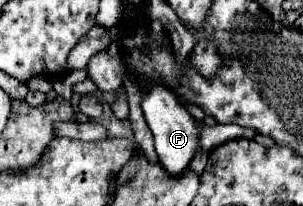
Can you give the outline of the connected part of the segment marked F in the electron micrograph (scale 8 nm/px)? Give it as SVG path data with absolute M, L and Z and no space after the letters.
M153 85L149 93L143 93L141 99L141 109L145 115L145 121L153 133L155 139L155 151L159 155L161 167L171 175L171 177L181 177L181 173L187 171L189 163L193 161L197 151L211 151L217 145L229 141L229 139L248 138L252 139L257 135L257 131L251 128L244 128L235 124L199 125L189 111L173 97L169 89L161 89L161 85Z

